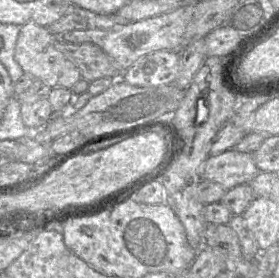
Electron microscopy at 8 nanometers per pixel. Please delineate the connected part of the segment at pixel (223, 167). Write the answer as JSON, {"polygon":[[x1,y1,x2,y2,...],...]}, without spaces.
{"polygon":[[229,149,218,155,211,155,202,168,202,179,207,179,230,190,238,185,249,184,260,173,253,153]]}

